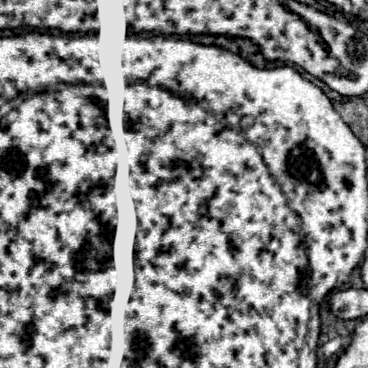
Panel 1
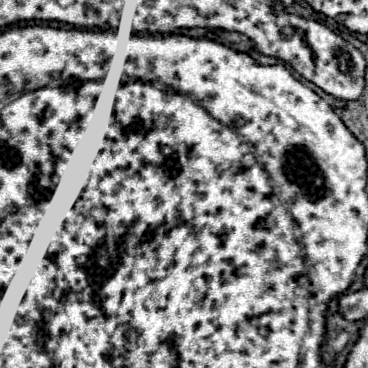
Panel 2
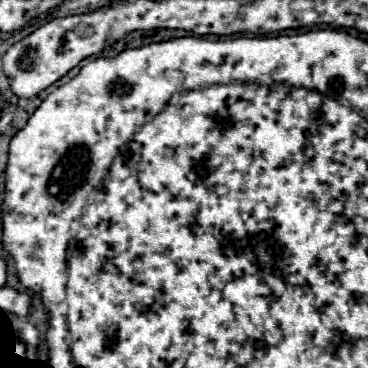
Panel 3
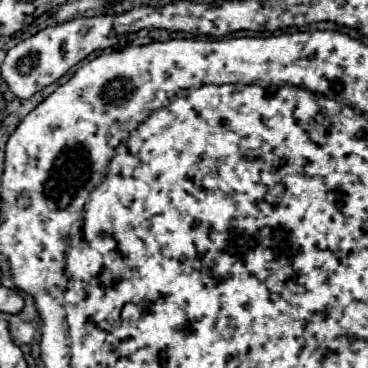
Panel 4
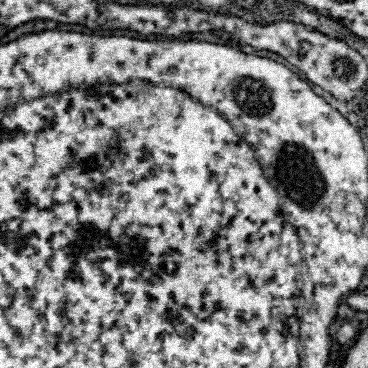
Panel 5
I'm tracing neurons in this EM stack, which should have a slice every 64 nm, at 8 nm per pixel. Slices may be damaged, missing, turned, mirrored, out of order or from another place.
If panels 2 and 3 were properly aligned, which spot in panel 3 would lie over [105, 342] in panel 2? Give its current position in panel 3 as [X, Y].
[259, 337]

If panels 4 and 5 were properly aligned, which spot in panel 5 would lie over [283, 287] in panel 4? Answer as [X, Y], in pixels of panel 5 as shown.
[84, 287]

